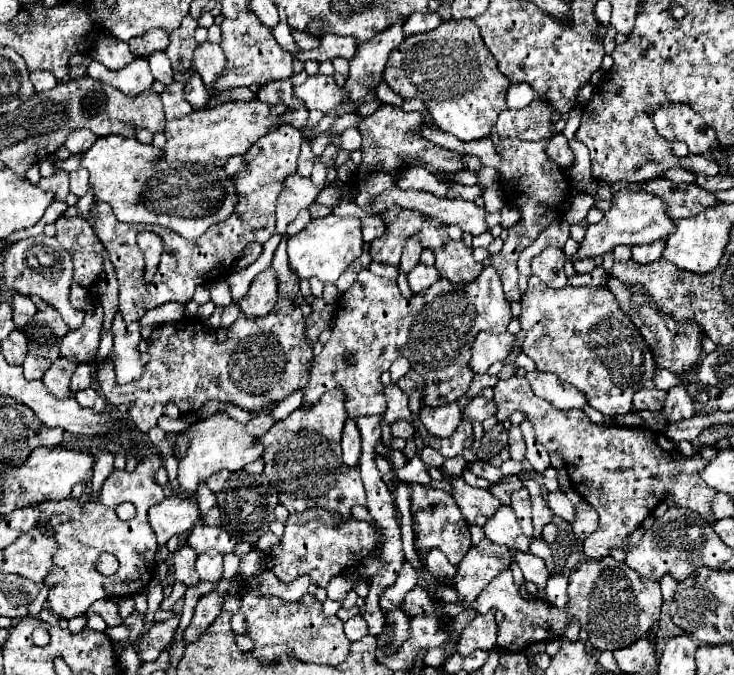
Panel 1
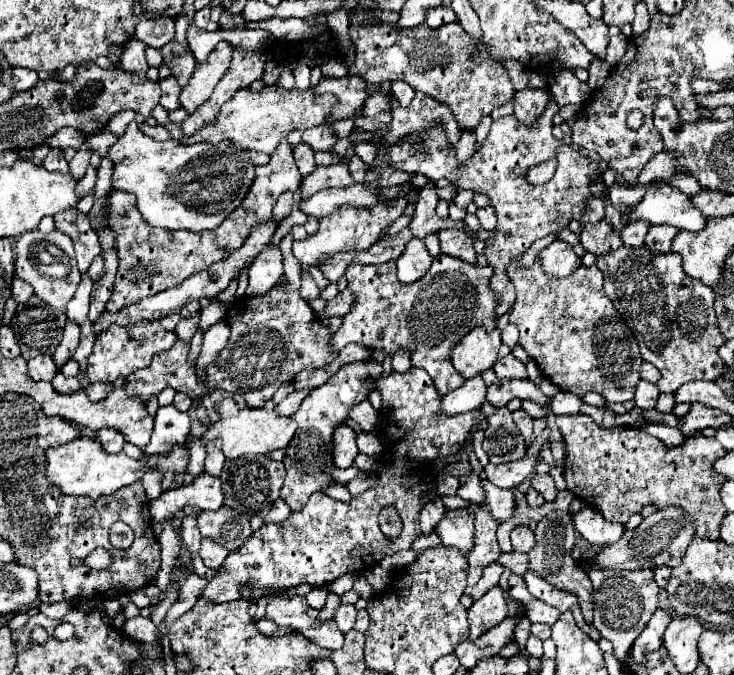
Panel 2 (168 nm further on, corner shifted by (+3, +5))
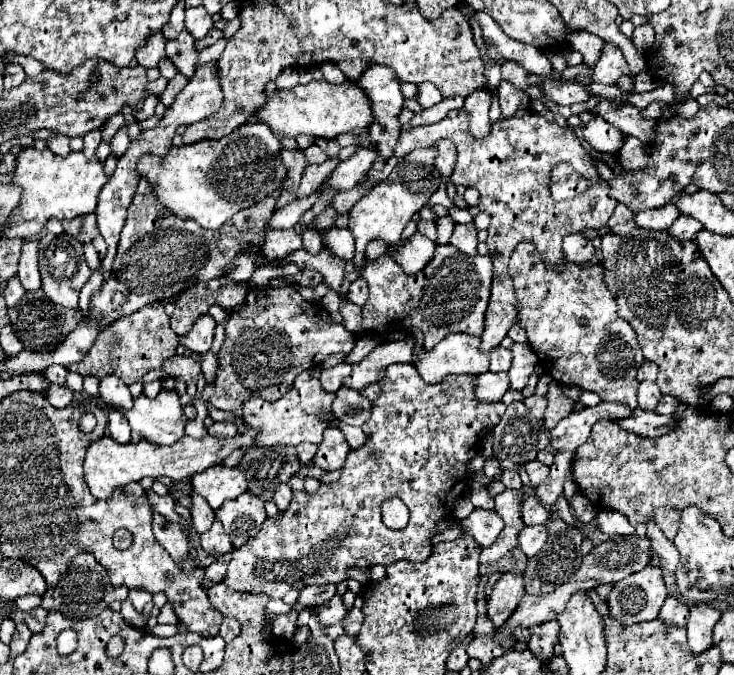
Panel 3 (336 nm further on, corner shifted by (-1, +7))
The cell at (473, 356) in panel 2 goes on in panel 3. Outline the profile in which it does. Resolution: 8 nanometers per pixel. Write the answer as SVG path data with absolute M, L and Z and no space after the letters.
M450 334L432 352L418 356L416 368L420 376L434 384L442 382L450 374L482 374L488 372L490 352L480 350L480 338L468 334Z

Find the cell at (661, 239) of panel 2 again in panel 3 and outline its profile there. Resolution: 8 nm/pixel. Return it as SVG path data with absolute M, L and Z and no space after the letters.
M680 216L680 218L668 228L668 234L670 234L674 240L684 242L684 240L692 240L698 230L702 230L702 226L698 224L698 220L690 220L688 216Z

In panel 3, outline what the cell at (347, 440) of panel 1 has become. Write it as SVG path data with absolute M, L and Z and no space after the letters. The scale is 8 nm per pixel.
M326 428L322 442L318 446L318 452L314 456L316 466L324 470L338 470L344 466L346 456L350 452L350 446L342 434L340 428Z

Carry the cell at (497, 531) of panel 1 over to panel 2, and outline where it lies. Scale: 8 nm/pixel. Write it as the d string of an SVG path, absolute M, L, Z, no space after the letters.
M526 524L516 526L510 536L512 536L512 546L516 552L528 552L534 548L534 532Z

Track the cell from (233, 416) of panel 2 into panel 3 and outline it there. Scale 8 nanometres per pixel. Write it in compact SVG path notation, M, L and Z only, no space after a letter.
M292 388L290 392L286 392L286 396L282 396L274 404L264 402L260 398L246 400L242 404L242 416L246 420L246 426L256 430L254 442L260 448L270 448L270 446L278 446L278 444L280 446L298 446L300 442L320 444L322 442L322 432L328 428L328 424L322 422L320 416L316 416L316 414L304 414L300 410L300 396L298 396L296 388Z

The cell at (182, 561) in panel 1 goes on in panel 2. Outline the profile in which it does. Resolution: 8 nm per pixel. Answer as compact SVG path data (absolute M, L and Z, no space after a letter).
M184 516L182 518L182 526L180 526L180 536L182 536L182 544L186 550L194 550L198 552L200 550L200 530L198 530L198 522L196 522L196 516Z

